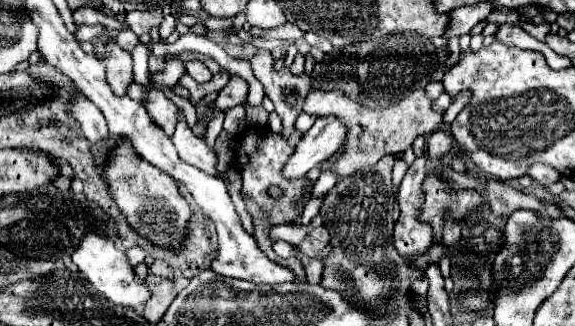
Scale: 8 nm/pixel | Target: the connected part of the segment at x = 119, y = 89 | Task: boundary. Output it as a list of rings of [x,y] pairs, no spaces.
[[[97,36],[91,40],[93,56],[105,64],[107,84],[115,96],[125,96],[133,82],[133,58],[111,36]]]

